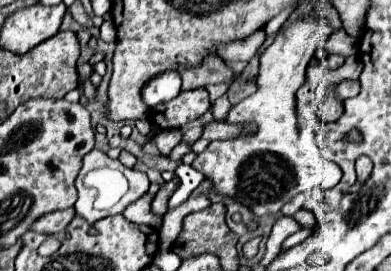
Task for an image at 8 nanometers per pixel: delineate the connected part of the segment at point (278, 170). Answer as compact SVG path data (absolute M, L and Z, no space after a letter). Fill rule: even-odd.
M300 18L280 30L274 42L260 54L258 92L232 106L226 122L254 122L258 132L226 142L210 142L210 146L196 156L194 168L204 172L218 194L232 196L248 206L256 216L280 212L296 194L308 192L314 186L332 188L340 180L340 168L320 156L314 128L296 128L298 116L294 108L296 90L304 84L306 66L332 36L334 28L322 18Z

